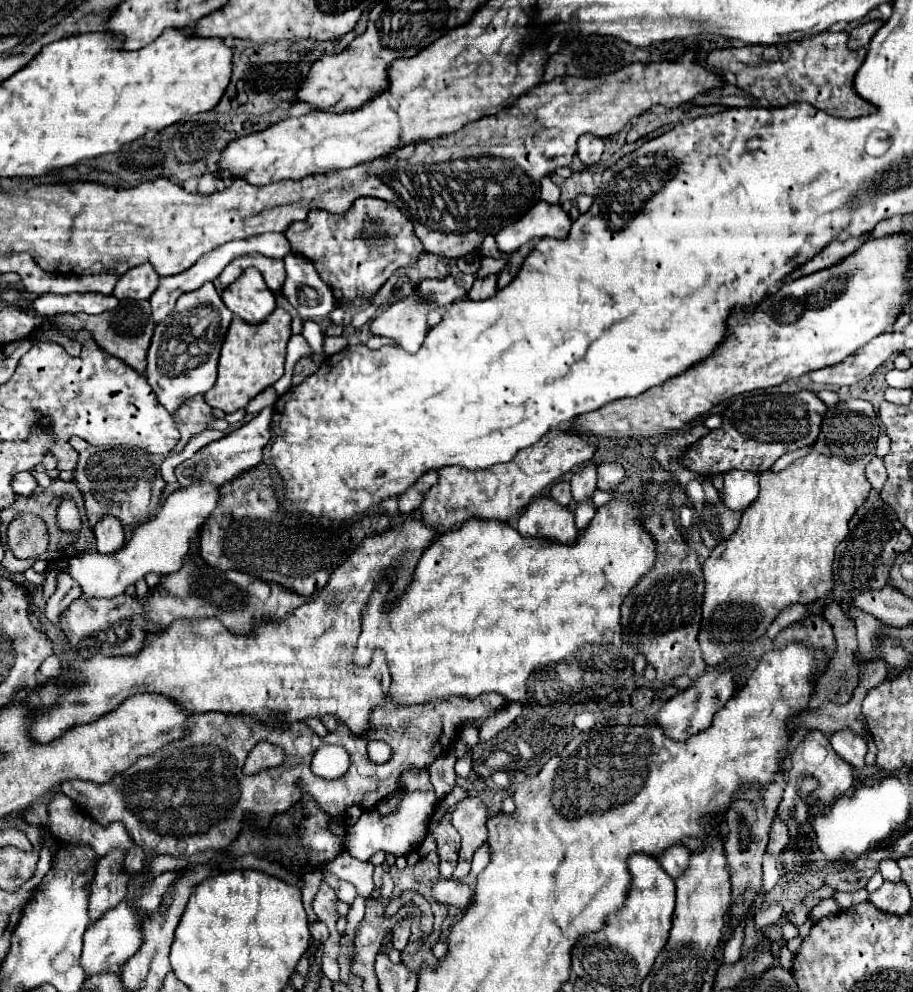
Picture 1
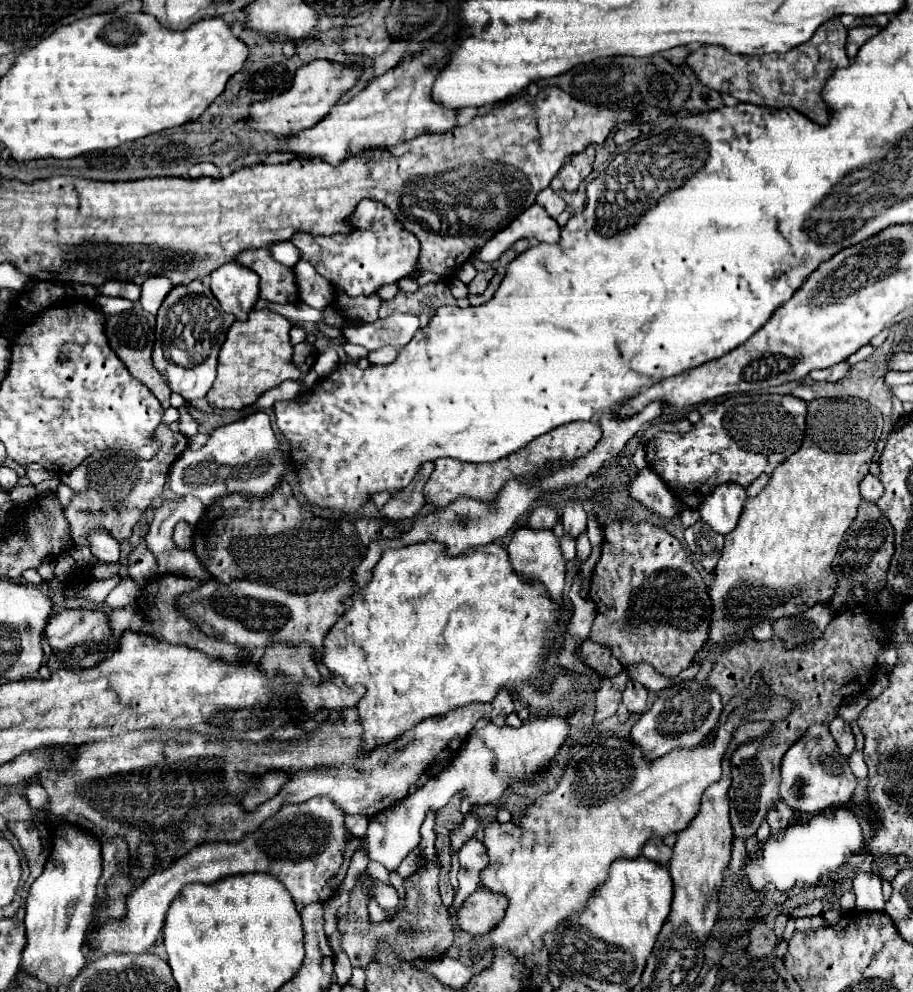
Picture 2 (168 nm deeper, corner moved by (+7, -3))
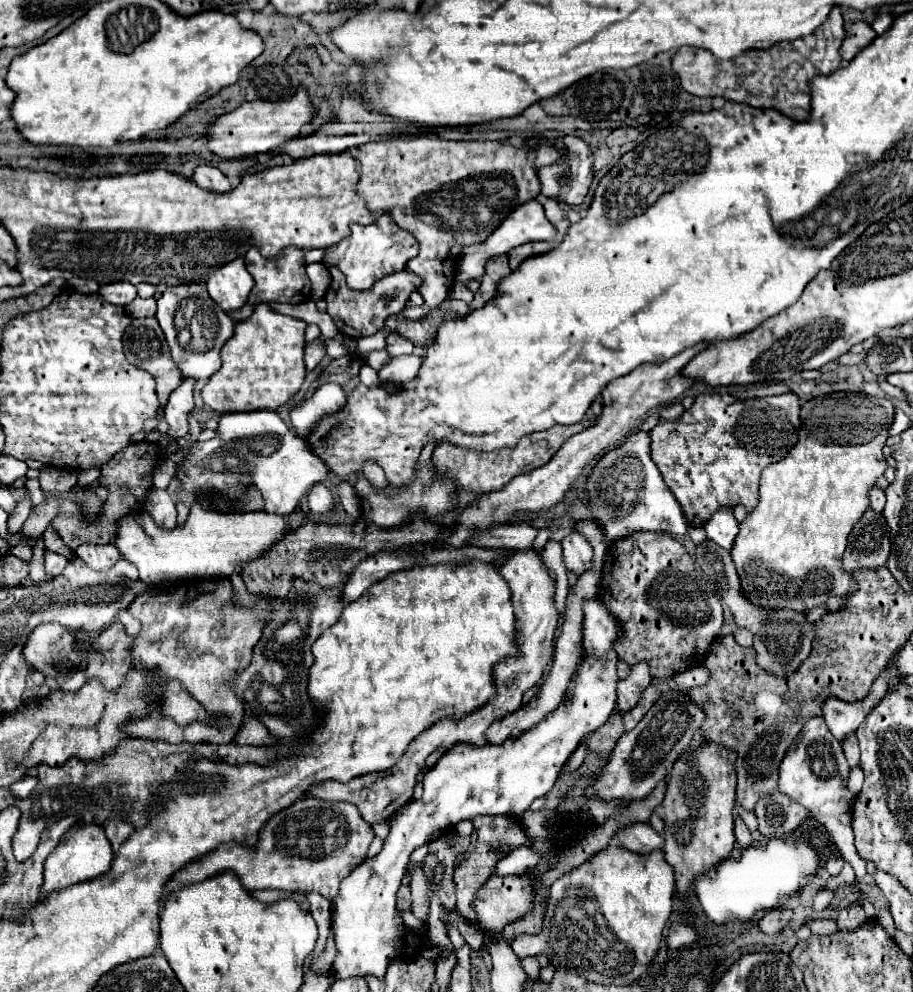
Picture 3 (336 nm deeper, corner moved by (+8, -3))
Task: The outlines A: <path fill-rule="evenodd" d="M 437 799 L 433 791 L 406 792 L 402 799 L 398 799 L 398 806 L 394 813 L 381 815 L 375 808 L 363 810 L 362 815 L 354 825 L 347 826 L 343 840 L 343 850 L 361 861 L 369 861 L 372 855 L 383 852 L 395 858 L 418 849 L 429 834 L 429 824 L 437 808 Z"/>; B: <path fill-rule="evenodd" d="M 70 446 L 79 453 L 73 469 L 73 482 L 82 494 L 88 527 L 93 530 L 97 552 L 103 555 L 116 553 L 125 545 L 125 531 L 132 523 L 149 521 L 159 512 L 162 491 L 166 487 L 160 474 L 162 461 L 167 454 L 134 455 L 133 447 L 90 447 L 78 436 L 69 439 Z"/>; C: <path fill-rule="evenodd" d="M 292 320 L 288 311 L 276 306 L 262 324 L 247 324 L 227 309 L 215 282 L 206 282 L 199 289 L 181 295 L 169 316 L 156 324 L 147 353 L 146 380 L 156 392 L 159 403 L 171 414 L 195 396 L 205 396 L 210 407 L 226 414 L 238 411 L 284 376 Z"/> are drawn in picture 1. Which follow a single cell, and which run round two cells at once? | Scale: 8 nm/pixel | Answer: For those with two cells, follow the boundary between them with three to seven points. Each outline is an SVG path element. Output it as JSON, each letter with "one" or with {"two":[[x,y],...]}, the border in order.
{"A":"one","B":{"two":[[126,527],[114,516],[104,515],[93,526],[93,529]]},"C":{"two":[[234,315],[231,318],[221,344],[215,382],[205,395]]}}

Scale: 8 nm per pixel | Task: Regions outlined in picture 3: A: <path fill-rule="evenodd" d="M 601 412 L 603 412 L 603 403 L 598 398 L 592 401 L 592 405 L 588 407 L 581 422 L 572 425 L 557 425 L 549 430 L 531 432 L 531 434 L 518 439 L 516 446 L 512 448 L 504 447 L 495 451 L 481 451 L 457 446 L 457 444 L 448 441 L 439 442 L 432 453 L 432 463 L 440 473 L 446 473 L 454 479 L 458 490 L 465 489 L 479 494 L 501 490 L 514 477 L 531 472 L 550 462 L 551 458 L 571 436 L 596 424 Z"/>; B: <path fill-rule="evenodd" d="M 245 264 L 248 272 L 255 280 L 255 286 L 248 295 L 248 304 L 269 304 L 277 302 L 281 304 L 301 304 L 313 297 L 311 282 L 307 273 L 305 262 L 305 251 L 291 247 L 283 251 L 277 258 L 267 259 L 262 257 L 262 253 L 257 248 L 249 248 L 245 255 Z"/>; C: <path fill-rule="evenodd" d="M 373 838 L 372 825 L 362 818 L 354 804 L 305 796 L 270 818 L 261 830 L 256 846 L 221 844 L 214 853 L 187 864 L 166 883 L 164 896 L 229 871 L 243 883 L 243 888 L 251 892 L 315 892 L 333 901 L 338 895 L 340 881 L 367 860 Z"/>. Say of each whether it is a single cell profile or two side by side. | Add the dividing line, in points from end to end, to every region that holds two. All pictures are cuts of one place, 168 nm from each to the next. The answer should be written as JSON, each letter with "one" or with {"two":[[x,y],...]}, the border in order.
{"A":"one","B":"one","C":"one"}

